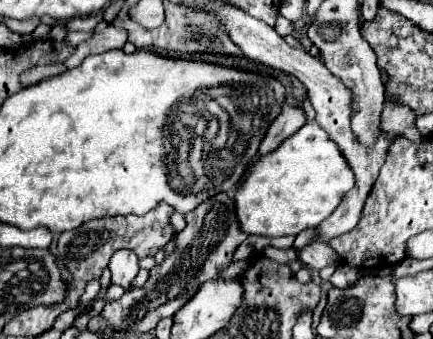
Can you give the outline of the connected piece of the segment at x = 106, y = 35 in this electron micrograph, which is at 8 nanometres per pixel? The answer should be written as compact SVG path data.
M108 25L106 29L96 31L96 33L92 35L92 39L80 43L80 45L76 47L76 51L64 61L64 65L66 65L68 69L78 67L88 55L96 55L96 53L110 51L110 49L122 49L126 41L128 41L126 31L122 31L122 29L114 27L114 25Z

